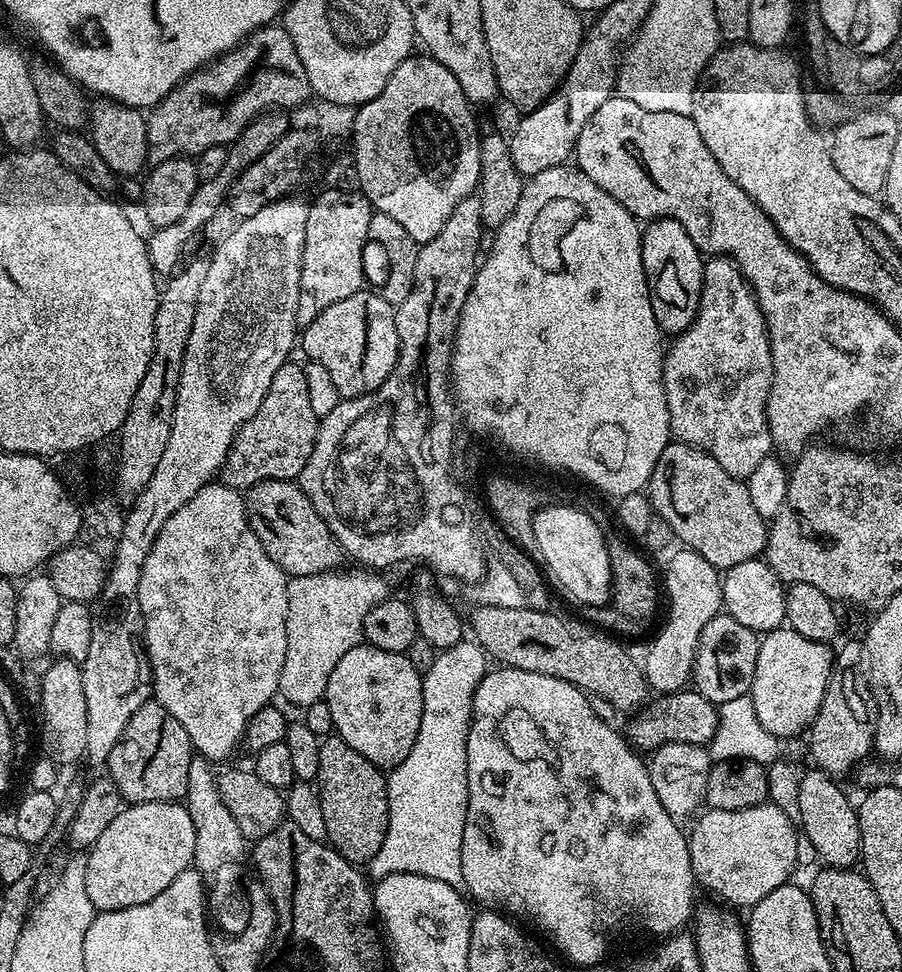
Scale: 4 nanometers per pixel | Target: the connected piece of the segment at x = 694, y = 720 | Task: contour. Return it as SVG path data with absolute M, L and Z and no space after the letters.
M695 690L660 694L655 699L647 706L641 707L629 719L633 720L628 724L626 736L633 748L655 750L670 742L686 742L687 744L703 744L705 746L711 743L719 724L717 705L708 701L700 692Z

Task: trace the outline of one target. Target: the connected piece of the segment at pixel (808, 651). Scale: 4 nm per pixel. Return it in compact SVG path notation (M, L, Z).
M787 626L763 633L750 695L758 720L770 734L785 738L785 736L796 736L800 731L803 733L805 730L811 729L814 718L822 706L822 698L826 694L828 680L832 676L834 652L833 649L830 649L828 644L816 642L810 638L802 638L802 634L798 634Z

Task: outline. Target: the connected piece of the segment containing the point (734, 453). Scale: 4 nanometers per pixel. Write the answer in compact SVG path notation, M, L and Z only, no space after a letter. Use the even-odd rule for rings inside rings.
M727 256L704 261L704 285L692 325L664 353L664 389L672 436L714 458L731 476L747 478L772 451L766 402L772 385L768 327L752 287Z

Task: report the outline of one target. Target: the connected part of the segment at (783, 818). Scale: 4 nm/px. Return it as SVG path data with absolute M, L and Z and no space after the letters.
M772 803L746 806L742 810L708 808L695 817L696 825L687 833L695 883L721 896L725 905L733 904L728 905L733 909L750 910L770 890L778 890L778 886L793 879L798 828L791 815L788 817Z

